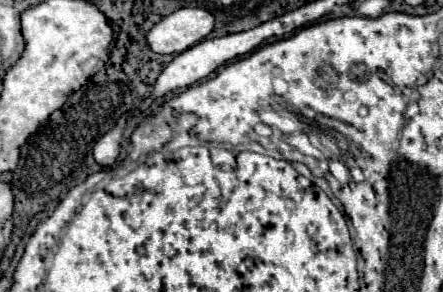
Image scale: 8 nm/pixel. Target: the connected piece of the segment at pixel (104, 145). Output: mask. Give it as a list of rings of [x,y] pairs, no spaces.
[[[123,115],[119,120],[115,128],[111,132],[107,132],[105,136],[101,136],[95,146],[93,146],[93,156],[95,156],[95,162],[101,164],[103,168],[111,168],[115,166],[119,154],[121,154],[121,136],[126,126],[126,117]]]

